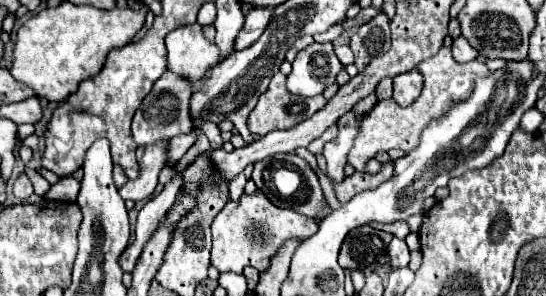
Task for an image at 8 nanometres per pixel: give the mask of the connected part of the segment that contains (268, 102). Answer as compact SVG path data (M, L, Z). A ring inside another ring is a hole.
M276 73L266 93L260 95L254 111L248 117L252 135L266 135L274 129L288 129L306 117L312 117L326 105L324 95L298 97L288 93L286 75Z

